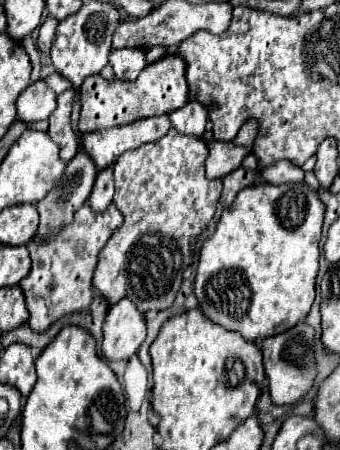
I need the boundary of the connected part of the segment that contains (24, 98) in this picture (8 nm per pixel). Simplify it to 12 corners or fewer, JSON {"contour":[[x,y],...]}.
{"contour":[[33,82],[17,98],[17,118],[47,120],[57,108],[57,94]]}

